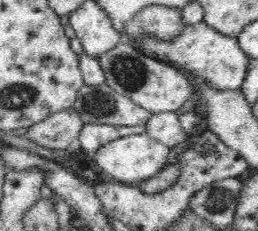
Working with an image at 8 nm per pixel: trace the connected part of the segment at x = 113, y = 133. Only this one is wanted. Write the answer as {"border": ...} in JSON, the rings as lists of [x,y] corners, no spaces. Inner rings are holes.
{"border":[[[84,124],[79,134],[81,149],[86,154],[96,154],[100,148],[106,146],[112,140],[142,134],[145,132],[143,126],[118,126],[110,124]]]}

